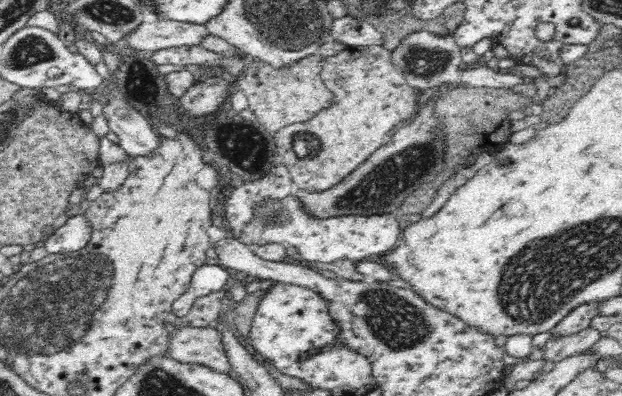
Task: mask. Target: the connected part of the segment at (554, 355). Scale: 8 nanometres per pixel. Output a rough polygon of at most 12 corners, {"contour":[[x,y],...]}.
{"contour":[[588,326],[550,339],[542,357],[555,364],[592,347],[605,334]]}

